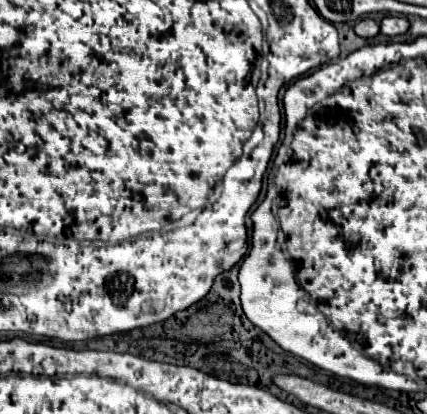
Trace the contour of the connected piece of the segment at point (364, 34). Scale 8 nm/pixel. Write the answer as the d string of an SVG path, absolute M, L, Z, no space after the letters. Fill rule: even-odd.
M369 18L359 20L355 24L355 34L361 36L361 38L373 38L373 36L379 34L379 24L375 20L369 20Z

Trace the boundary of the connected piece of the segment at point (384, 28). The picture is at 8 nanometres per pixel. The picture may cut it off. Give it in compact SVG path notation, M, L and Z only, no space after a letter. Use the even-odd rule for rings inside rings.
M385 16L381 20L381 34L385 36L405 34L407 30L409 30L409 20L405 16Z

